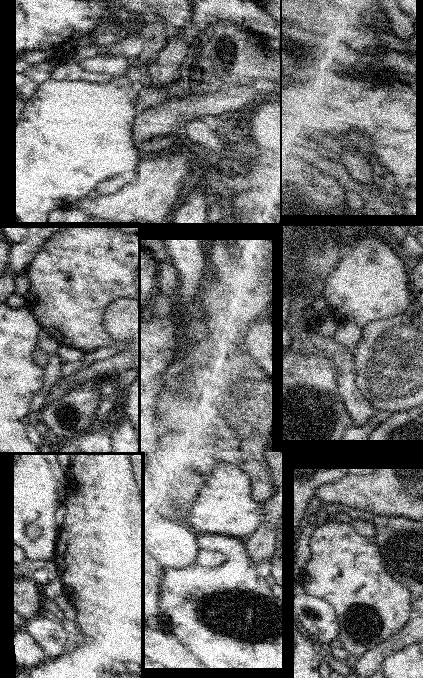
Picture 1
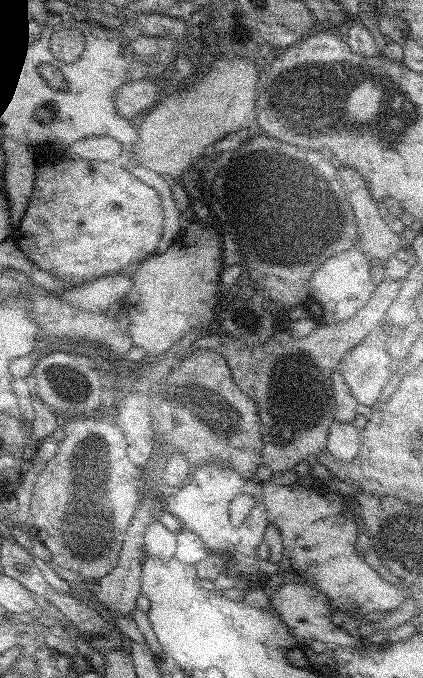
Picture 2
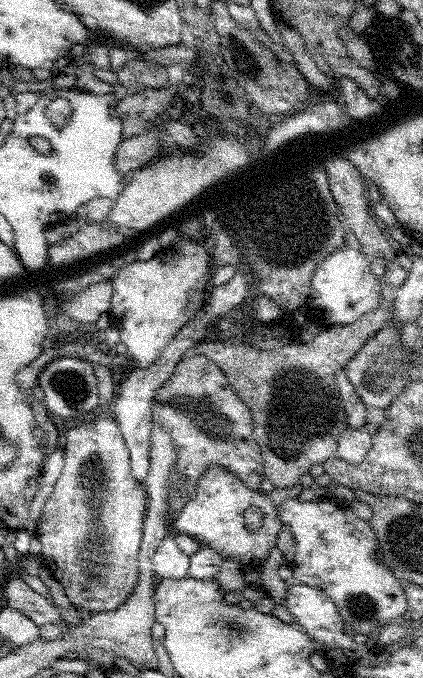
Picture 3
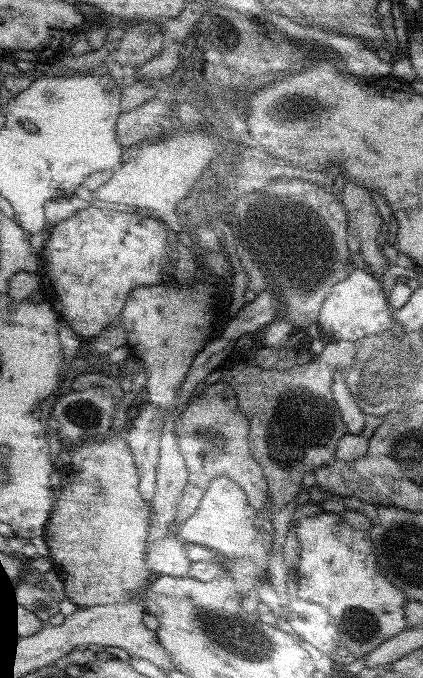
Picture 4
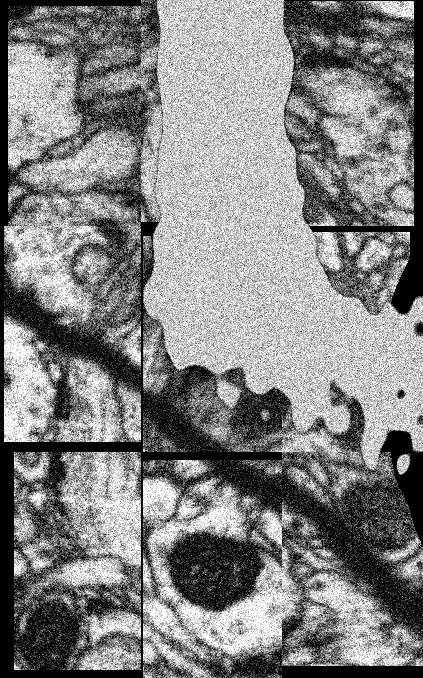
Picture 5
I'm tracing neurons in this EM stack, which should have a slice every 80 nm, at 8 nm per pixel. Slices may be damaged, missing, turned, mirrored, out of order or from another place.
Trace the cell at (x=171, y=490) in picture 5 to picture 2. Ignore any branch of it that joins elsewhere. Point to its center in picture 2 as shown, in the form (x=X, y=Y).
(x=158, y=542)

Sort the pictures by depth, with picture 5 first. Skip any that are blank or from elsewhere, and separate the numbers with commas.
5, 1, 4, 3, 2

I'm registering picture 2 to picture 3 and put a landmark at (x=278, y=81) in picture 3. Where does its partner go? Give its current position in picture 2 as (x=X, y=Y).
(x=286, y=18)

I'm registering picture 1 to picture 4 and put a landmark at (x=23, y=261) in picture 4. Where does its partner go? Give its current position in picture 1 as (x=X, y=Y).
(x=5, y=271)

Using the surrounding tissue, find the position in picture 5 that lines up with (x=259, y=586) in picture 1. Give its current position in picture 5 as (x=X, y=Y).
(x=233, y=534)

